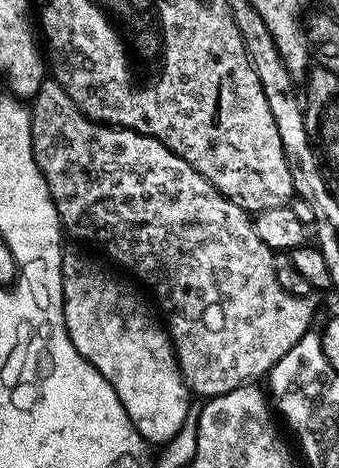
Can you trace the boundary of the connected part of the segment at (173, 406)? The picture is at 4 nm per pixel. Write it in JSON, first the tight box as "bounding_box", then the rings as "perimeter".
{"bounding_box":[61,252,191,447],"perimeter":[[[62,252],[61,312],[65,315],[65,326],[75,351],[79,351],[79,355],[94,365],[107,383],[111,383],[141,438],[150,446],[161,447],[181,430],[191,412],[189,387],[181,377],[181,368],[177,365],[177,355],[168,332],[162,326],[161,329],[157,326],[156,315],[141,298],[142,290],[136,284],[128,285],[123,278],[116,277],[108,269],[110,266],[105,265],[100,265],[85,253]]]}

